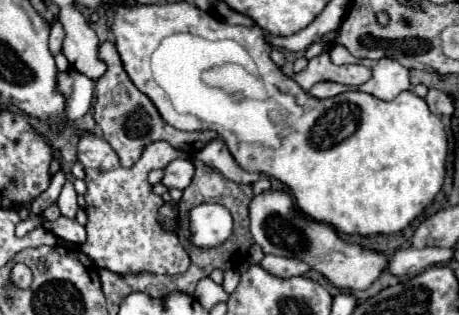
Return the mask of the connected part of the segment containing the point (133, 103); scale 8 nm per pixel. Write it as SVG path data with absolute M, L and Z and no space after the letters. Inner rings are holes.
M103 42L99 48L99 56L103 56L103 62L107 64L107 72L103 78L99 78L95 82L95 92L97 92L97 102L95 102L95 122L103 132L103 138L111 144L111 148L117 152L119 160L123 166L133 166L139 160L139 154L143 150L145 144L149 144L151 140L165 140L169 142L173 148L187 152L187 154L195 154L199 152L207 142L217 138L217 132L213 130L203 130L203 132L183 132L177 130L173 126L169 126L167 122L163 122L163 118L159 116L157 108L153 106L153 102L135 88L135 84L131 82L131 78L127 76L119 52L115 48L113 42ZM117 86L125 86L123 94L115 94L113 90Z

